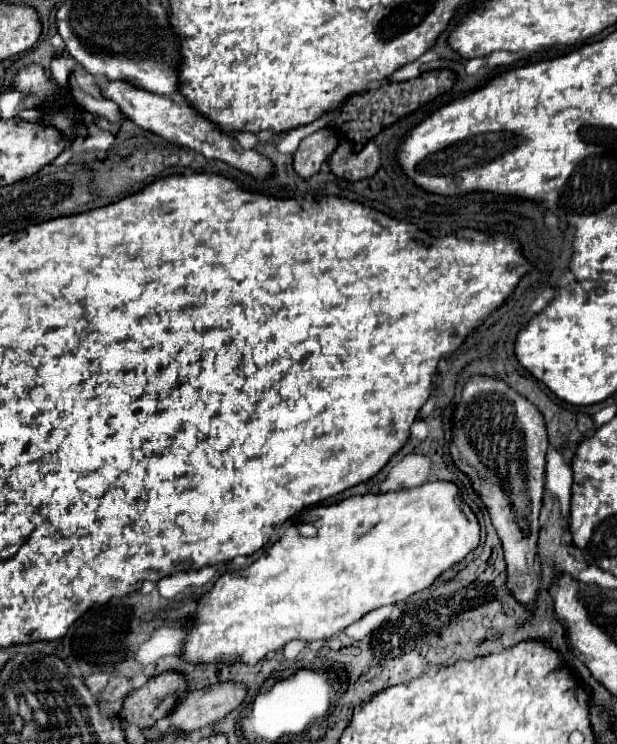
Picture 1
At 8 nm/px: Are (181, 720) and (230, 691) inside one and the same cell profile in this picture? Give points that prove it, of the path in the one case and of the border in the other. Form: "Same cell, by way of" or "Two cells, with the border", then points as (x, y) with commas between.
Same cell, by way of (203, 702)

